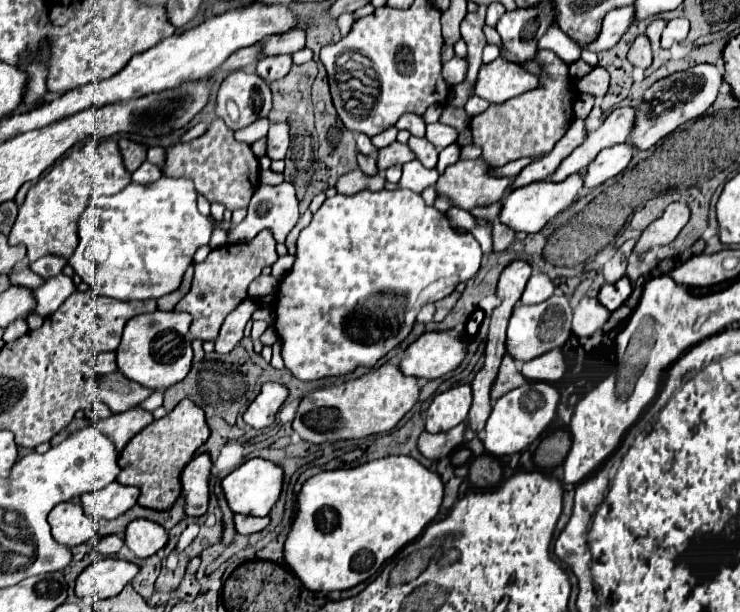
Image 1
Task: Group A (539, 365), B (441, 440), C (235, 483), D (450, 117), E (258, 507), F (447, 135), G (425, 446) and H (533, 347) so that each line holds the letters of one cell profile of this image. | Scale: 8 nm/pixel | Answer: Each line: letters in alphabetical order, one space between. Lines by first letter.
A
B G
C E
D
F
H

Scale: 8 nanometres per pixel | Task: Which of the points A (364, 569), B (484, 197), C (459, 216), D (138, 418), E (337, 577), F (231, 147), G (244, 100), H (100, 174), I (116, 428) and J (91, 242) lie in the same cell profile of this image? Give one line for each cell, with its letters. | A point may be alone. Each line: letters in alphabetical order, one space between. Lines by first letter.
A E
B
C
D I
F
G
H
J

